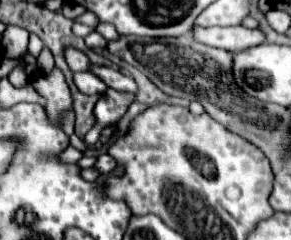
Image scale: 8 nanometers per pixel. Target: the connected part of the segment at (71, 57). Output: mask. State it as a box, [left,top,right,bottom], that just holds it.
[65,48,91,72]

